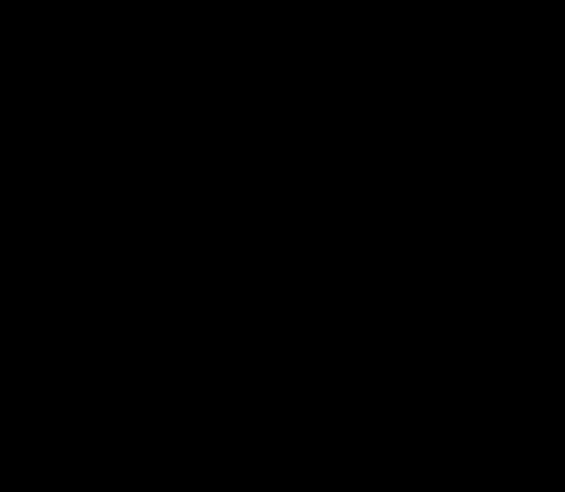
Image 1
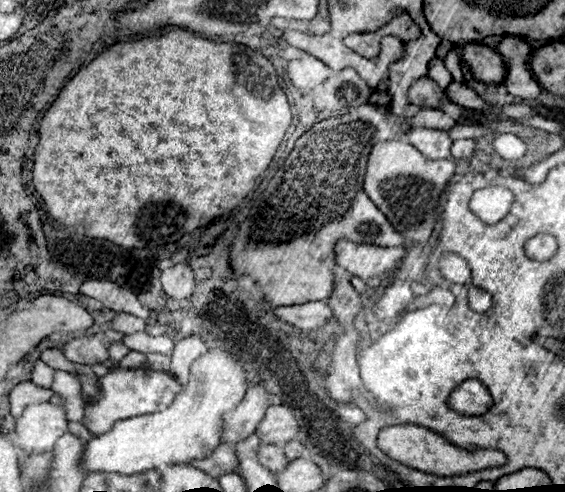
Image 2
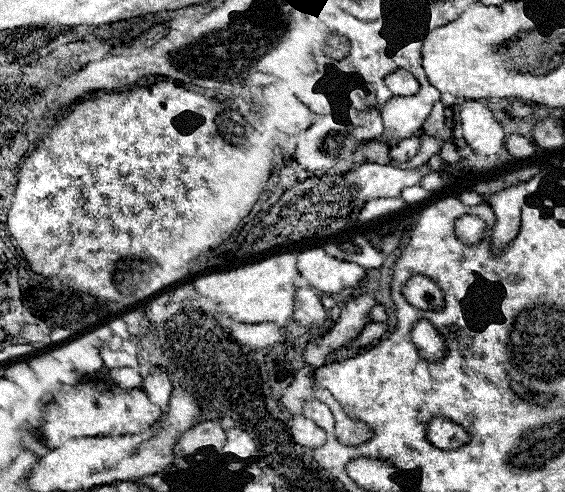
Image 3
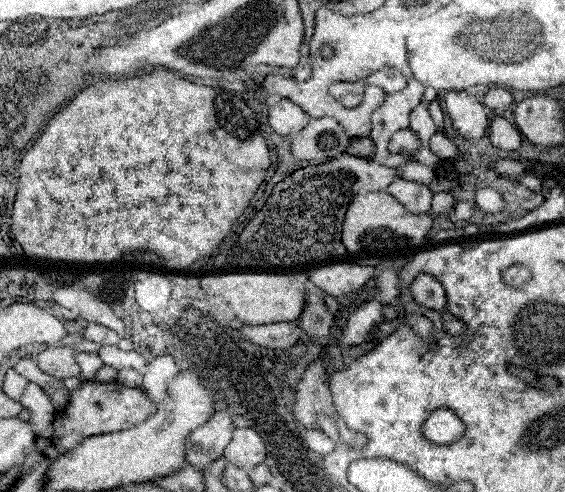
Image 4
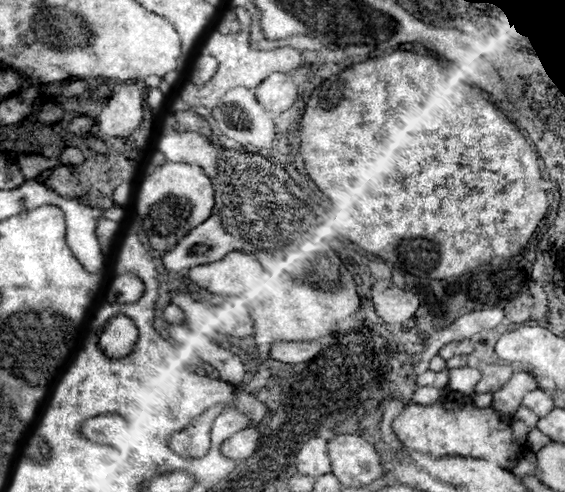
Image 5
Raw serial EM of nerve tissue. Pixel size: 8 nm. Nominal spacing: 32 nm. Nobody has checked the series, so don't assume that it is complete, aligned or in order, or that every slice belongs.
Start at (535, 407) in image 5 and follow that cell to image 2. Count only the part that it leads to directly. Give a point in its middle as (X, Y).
(43, 375)

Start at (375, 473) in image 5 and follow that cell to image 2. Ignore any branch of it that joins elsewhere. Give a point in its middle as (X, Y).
(242, 422)

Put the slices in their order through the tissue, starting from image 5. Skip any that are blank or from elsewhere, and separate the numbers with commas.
5, 3, 4, 2

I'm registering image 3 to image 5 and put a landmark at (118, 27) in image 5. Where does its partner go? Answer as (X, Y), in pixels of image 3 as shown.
(484, 44)

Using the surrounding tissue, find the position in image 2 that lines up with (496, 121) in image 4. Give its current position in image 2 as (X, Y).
(513, 69)

